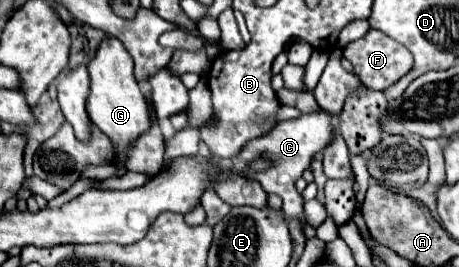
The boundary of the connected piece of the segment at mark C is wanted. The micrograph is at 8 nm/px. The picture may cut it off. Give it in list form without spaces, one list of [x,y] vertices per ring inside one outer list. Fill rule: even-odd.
[[[321,109],[317,113],[307,113],[287,123],[279,123],[269,133],[245,143],[245,147],[231,159],[231,169],[245,179],[259,181],[265,193],[277,193],[283,199],[283,213],[287,221],[293,217],[303,219],[303,197],[297,193],[295,181],[311,165],[311,157],[329,145],[333,129],[335,129],[335,121],[337,117]],[[259,157],[271,161],[271,167],[267,167],[265,171],[249,171],[249,163],[253,163]]]

